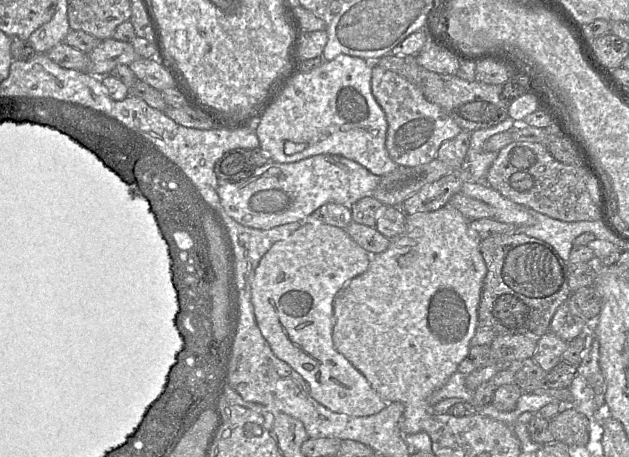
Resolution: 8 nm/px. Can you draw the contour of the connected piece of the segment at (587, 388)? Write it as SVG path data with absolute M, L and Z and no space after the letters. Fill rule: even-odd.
M587 324L582 336L585 341L582 361L569 387L573 408L588 418L603 421L612 415L605 401L606 382L600 368L600 344L594 326Z

